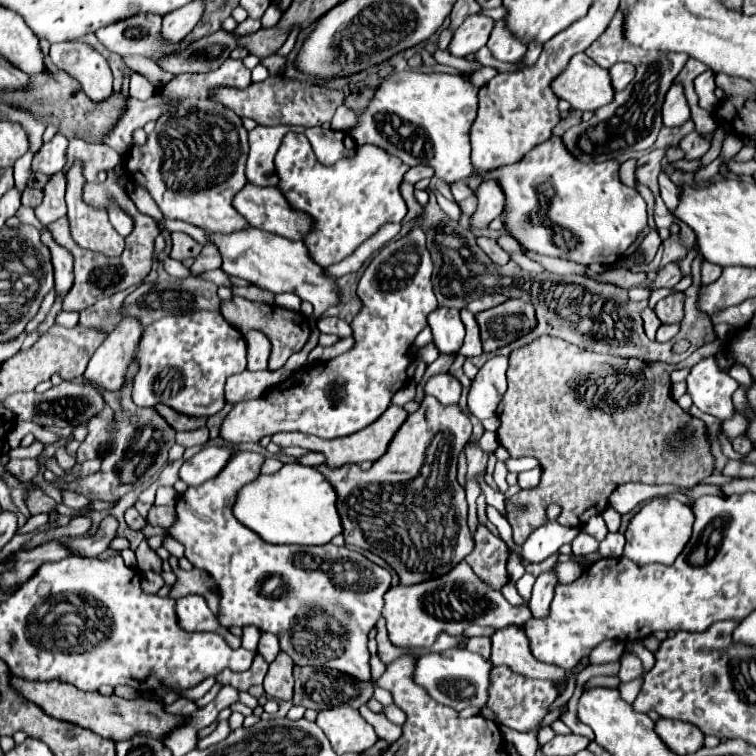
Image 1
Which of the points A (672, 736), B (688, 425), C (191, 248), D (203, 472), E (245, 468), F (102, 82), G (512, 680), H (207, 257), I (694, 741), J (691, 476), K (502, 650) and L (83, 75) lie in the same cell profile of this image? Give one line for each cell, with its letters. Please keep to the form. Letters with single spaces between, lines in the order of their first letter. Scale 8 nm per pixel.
A I
B J
C
D
E
F L
G
H
K

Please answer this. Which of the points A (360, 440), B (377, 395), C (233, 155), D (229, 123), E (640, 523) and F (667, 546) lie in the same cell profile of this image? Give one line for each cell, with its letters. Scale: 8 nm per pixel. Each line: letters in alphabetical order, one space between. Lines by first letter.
A
B
C D
E F

